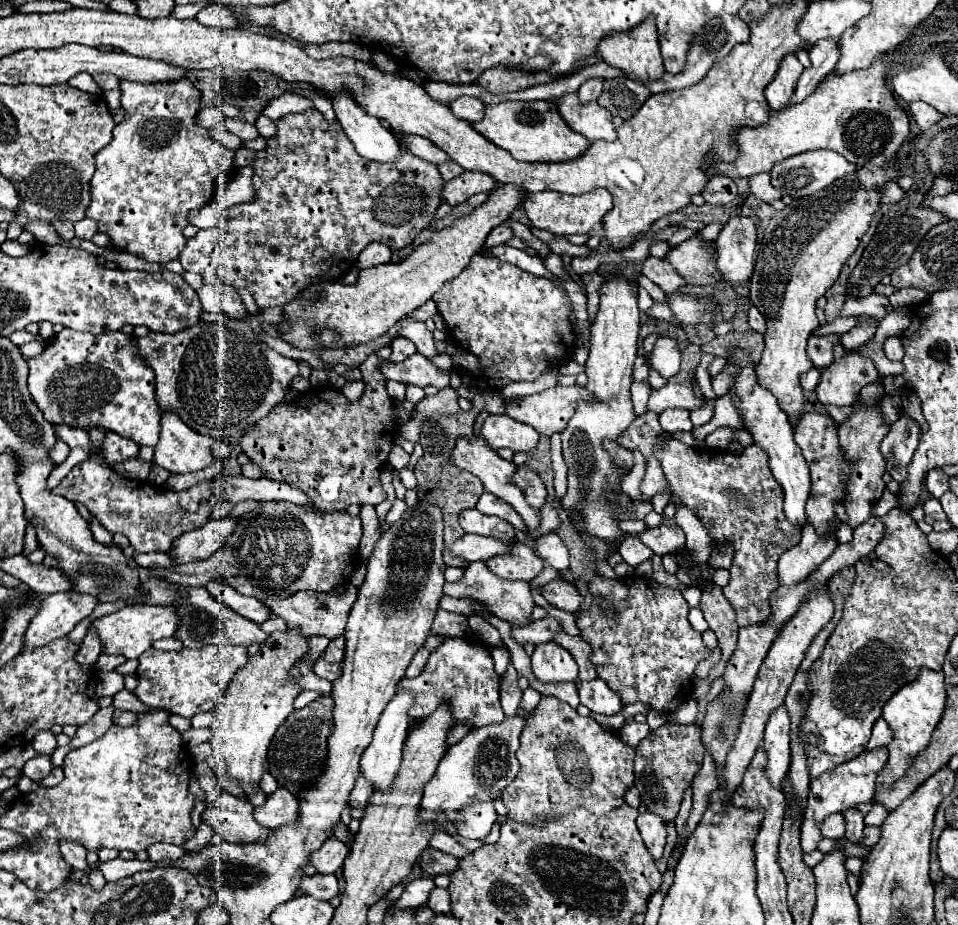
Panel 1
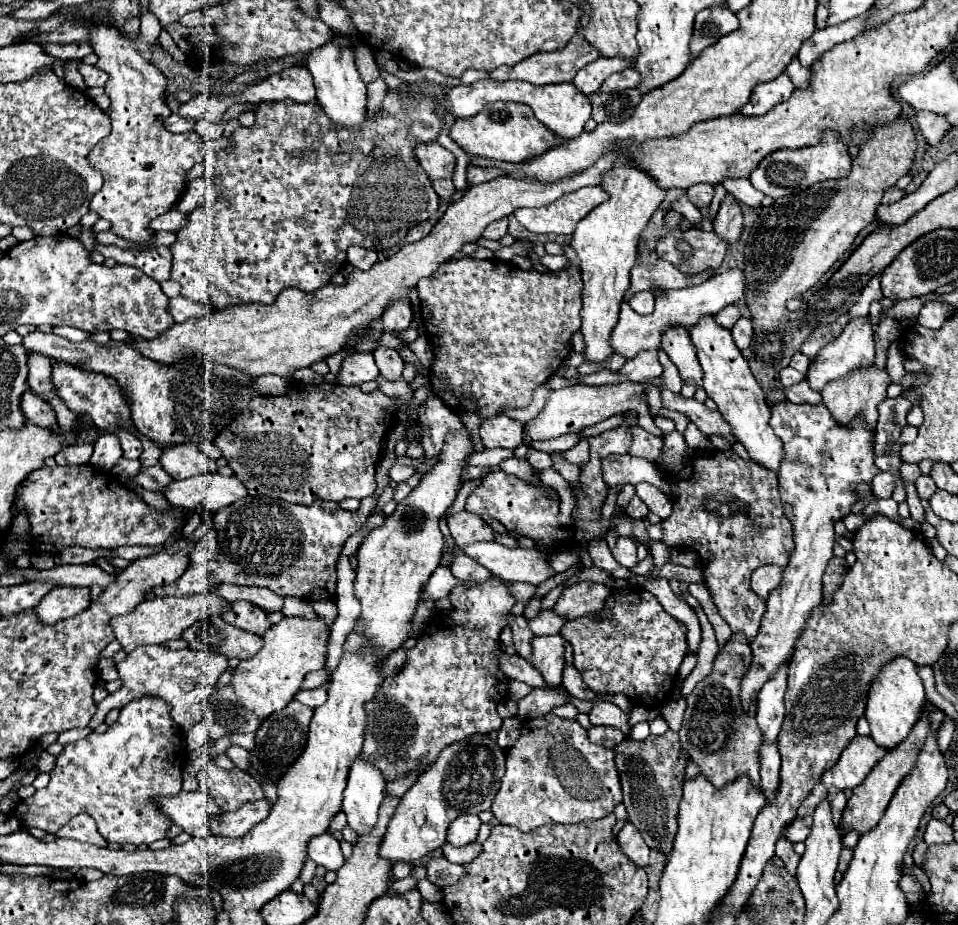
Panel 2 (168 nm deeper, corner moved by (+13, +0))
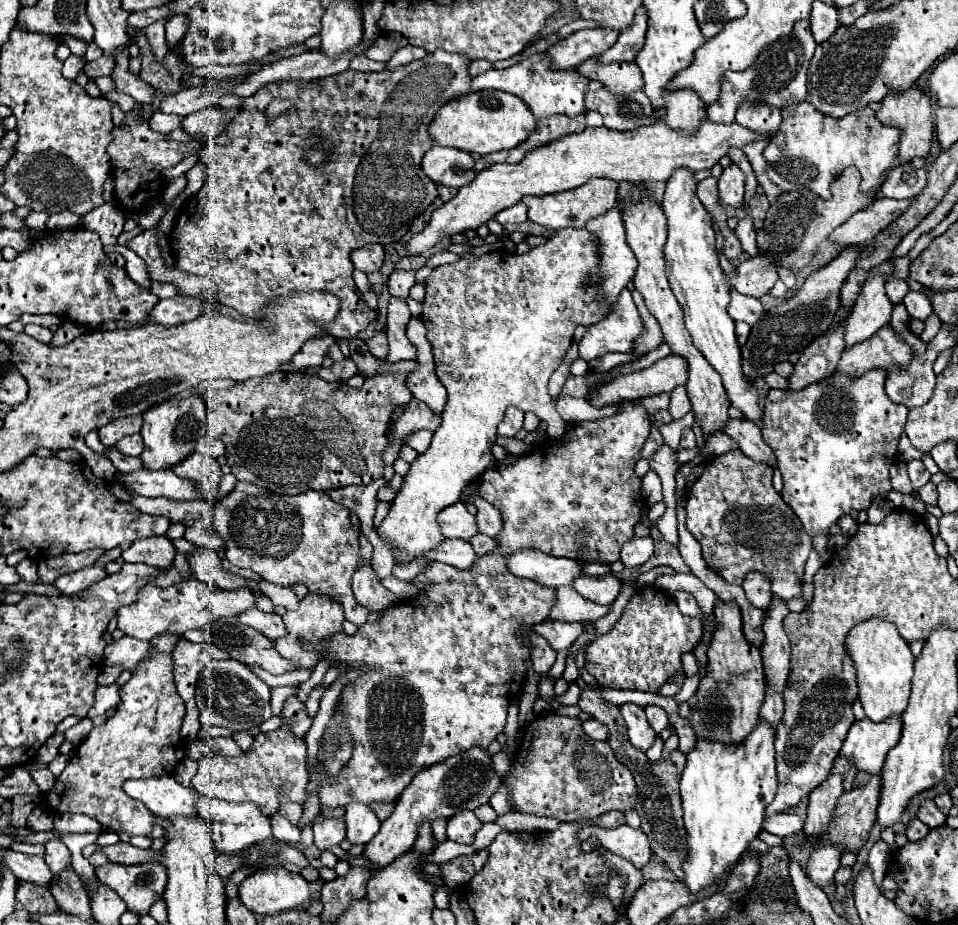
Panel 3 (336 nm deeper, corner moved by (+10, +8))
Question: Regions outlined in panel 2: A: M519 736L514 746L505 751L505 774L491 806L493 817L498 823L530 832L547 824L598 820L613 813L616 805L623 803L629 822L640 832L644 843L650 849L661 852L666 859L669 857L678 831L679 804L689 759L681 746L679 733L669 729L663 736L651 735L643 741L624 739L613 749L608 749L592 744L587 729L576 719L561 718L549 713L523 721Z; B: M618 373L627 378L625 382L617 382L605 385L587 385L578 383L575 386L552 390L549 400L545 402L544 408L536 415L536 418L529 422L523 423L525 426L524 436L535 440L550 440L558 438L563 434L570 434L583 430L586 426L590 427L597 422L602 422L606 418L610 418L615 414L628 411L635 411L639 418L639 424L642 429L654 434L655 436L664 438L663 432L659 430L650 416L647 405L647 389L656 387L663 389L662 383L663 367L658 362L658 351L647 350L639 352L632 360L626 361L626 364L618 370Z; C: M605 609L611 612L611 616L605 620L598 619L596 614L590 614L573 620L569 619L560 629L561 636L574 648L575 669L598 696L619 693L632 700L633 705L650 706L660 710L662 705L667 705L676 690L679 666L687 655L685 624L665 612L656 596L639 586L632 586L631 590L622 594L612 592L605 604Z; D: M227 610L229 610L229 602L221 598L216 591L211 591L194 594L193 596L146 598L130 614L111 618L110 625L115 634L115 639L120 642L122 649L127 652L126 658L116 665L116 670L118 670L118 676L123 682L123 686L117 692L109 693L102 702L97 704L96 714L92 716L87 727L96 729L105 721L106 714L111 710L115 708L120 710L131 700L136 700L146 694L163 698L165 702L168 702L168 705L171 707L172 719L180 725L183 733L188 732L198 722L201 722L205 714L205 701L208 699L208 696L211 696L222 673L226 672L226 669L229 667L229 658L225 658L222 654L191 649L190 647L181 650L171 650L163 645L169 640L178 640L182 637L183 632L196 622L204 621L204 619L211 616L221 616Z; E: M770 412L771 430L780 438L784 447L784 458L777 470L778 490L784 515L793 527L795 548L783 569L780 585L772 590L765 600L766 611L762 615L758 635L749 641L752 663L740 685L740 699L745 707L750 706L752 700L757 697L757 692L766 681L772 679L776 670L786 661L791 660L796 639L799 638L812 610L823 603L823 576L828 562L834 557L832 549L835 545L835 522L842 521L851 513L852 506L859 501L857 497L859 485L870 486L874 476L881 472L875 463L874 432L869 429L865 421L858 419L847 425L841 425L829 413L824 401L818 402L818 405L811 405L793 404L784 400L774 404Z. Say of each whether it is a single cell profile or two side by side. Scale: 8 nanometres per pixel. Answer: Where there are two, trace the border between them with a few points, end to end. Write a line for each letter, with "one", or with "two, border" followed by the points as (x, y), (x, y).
A: two, border (613, 749), (613, 762), (619, 776), (623, 802)
B: two, border (660, 375), (643, 381), (627, 381)
C: one
D: two, border (162, 645), (143, 644), (136, 646), (127, 653)
E: one

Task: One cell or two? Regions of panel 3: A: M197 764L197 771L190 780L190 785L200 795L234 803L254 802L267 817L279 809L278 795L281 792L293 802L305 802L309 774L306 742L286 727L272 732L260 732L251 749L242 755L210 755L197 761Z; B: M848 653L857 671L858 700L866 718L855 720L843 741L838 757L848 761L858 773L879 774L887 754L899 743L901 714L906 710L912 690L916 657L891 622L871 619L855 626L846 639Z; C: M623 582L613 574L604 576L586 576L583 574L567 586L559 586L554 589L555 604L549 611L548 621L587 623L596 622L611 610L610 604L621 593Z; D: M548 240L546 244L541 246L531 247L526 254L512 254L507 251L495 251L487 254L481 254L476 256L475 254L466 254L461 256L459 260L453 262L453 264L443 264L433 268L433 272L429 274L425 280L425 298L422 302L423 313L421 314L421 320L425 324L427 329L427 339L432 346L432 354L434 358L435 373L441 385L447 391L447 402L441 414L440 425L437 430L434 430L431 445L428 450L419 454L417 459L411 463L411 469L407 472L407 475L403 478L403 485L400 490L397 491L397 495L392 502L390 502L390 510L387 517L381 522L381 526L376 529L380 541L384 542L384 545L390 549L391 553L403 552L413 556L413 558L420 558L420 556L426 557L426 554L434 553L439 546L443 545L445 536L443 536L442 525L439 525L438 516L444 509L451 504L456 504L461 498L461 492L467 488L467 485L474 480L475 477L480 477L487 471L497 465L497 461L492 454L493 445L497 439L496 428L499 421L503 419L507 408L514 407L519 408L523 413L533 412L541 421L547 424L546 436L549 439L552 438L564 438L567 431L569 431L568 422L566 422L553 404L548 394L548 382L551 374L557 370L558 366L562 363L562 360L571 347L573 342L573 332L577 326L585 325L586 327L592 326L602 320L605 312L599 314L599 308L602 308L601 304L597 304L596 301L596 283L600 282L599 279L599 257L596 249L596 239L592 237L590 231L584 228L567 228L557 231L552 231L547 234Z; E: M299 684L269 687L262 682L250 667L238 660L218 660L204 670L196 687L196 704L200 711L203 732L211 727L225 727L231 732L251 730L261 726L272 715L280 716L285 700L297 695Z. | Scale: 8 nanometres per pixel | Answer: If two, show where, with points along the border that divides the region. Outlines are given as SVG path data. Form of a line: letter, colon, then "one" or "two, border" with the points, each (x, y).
A: one
B: two, border (866, 717), (876, 722), (900, 717)
C: two, border (570, 584), (587, 600), (609, 606)
D: one
E: two, border (270, 687), (269, 707), (272, 714)

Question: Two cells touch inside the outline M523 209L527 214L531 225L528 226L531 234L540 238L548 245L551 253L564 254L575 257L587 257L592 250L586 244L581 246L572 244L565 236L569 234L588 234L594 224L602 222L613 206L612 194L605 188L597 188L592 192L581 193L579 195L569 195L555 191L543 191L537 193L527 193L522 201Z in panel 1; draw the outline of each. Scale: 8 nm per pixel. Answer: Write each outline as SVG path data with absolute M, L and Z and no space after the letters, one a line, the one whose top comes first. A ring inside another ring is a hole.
M600 187L592 192L579 195L569 195L555 191L527 193L522 204L533 226L543 231L565 236L569 236L569 234L588 234L593 225L602 222L603 217L614 206L612 194L605 188Z
M532 224L528 226L531 234L534 234L537 238L540 238L542 242L548 245L551 253L554 254L564 254L570 256L571 259L575 257L587 257L591 255L592 250L588 248L586 244L581 246L572 244L567 240L565 235L556 235L547 231L540 230L533 226Z

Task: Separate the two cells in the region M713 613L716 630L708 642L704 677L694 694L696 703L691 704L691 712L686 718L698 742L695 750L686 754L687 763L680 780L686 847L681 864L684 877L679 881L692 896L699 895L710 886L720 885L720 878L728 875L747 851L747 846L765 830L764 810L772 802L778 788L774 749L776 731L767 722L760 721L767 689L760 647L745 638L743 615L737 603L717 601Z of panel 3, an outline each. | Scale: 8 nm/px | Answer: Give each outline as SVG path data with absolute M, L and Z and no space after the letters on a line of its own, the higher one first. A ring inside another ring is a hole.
M717 601L713 613L716 630L708 642L704 677L700 679L694 694L696 703L691 704L691 712L686 720L698 741L718 741L724 746L740 746L758 726L765 700L767 687L761 650L745 638L743 615L737 603Z
M758 722L758 726L747 735L740 746L724 746L718 741L698 741L695 750L687 755L687 763L680 780L680 797L683 820L686 830L686 847L683 863L683 879L680 879L688 893L697 896L704 889L720 885L720 878L728 875L731 868L741 859L747 846L765 830L764 810L772 802L778 788L774 731L767 722Z

